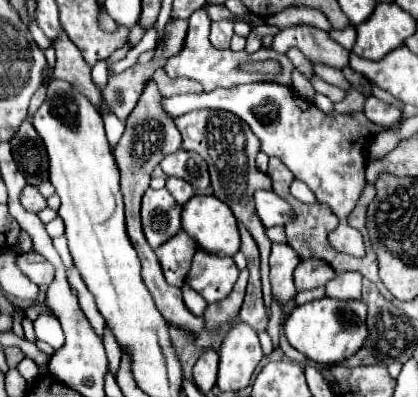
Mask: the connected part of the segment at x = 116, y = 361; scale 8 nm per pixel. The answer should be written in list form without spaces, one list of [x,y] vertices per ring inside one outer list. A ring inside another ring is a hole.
[[[105,330],[103,346],[105,346],[107,358],[109,358],[109,370],[115,376],[121,362],[121,348],[119,348],[119,344],[115,342],[115,338],[113,338],[113,334],[109,330]]]

